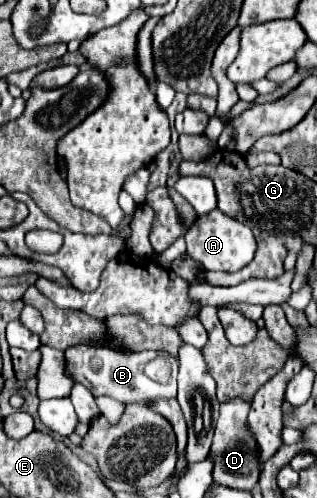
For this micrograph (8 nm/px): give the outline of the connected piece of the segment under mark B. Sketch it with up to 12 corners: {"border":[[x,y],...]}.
{"border":[[69,346],[69,372],[93,396],[151,404],[177,396],[145,374],[161,350]]}

